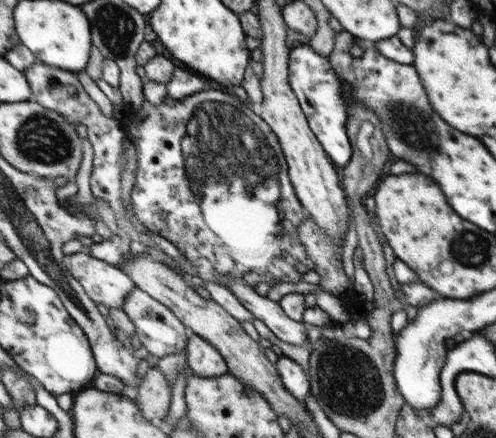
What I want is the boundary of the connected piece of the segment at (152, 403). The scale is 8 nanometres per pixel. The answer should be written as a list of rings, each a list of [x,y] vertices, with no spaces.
[[[162,366],[150,368],[139,385],[135,403],[140,405],[142,416],[149,420],[160,419],[166,416],[170,408],[170,394],[173,384],[164,377]]]

